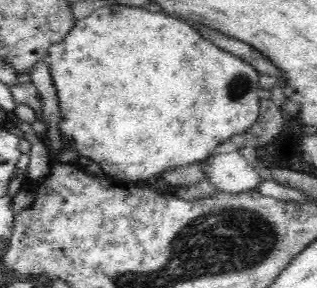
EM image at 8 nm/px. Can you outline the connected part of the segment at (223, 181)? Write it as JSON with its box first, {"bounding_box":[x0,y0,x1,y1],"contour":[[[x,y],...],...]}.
{"bounding_box":[204,152,264,193],"contour":[[[239,152],[216,155],[204,162],[210,183],[224,193],[242,193],[258,189],[264,177],[260,176],[261,167],[249,163]]]}

